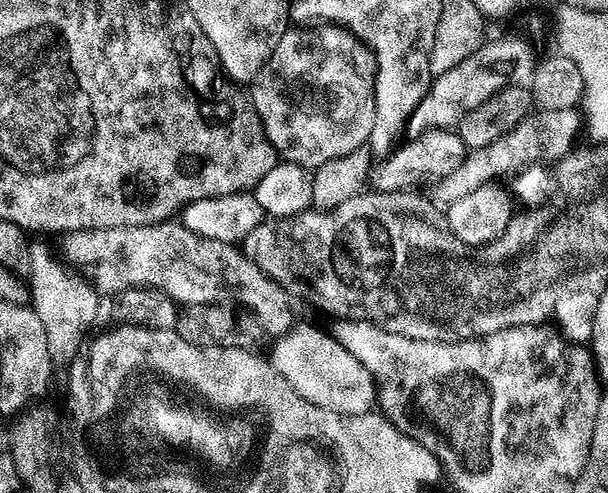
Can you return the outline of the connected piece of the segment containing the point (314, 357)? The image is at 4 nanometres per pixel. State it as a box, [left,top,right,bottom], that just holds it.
[270,323,375,415]

